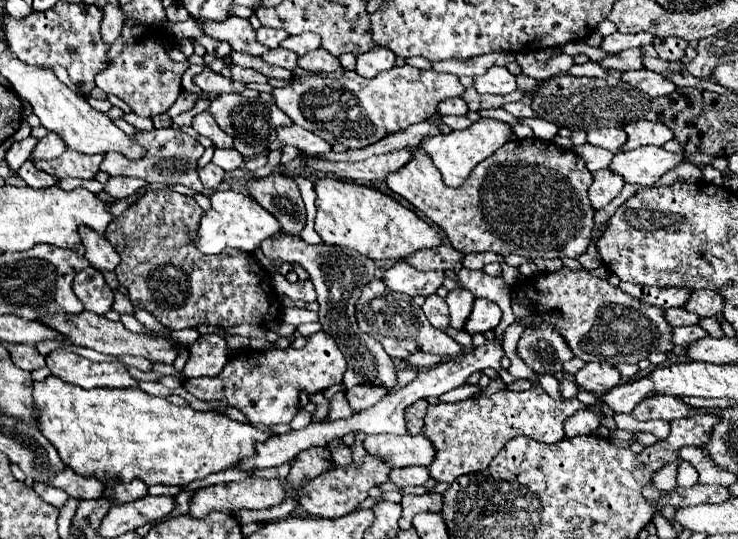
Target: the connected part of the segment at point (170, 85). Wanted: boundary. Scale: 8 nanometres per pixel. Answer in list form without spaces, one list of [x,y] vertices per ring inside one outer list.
[[[143,34],[133,44],[127,44],[123,52],[97,74],[97,86],[105,94],[113,94],[121,98],[135,114],[139,116],[157,116],[171,108],[171,104],[181,94],[181,76],[189,68],[189,62],[171,60],[171,42],[167,42],[165,34]]]

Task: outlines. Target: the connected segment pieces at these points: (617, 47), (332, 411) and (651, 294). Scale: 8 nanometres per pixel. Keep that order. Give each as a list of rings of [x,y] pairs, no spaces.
[[[615,32],[611,36],[605,36],[601,48],[607,50],[607,52],[621,52],[621,50],[627,50],[627,48],[643,48],[645,44],[651,44],[655,36],[649,36],[647,32],[641,32],[641,34],[621,34],[621,32]]]
[[[337,392],[331,398],[331,408],[329,408],[329,418],[331,420],[341,420],[353,416],[353,410],[349,408],[349,402],[345,400],[345,392]]]
[[[621,282],[619,288],[647,304],[653,304],[653,306],[659,306],[663,310],[667,308],[683,308],[685,300],[689,300],[691,292],[685,290],[685,288],[649,288],[649,286],[633,286],[629,282]]]

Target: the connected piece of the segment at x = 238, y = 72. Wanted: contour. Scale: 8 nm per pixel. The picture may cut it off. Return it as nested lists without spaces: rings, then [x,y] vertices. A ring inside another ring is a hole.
[[[233,66],[231,68],[231,78],[233,80],[239,80],[239,82],[245,82],[245,84],[249,84],[249,82],[261,82],[261,84],[265,84],[267,82],[267,78],[263,76],[263,74],[259,74],[259,72],[255,72],[255,70],[247,70],[247,68],[239,68],[239,66]]]

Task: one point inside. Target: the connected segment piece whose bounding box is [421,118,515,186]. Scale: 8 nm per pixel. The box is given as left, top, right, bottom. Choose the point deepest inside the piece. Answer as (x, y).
(455, 154)

